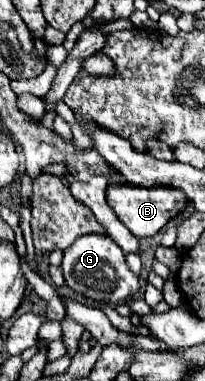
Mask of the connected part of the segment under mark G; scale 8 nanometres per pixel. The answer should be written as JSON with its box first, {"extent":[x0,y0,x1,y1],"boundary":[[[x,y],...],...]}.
{"extent":[63,234,139,304],"boundary":[[[85,234],[69,246],[69,250],[63,252],[63,276],[65,284],[83,294],[85,298],[91,298],[95,302],[105,302],[105,304],[119,304],[129,298],[133,298],[139,290],[139,278],[133,274],[125,262],[123,250],[109,238],[101,234]]]}

